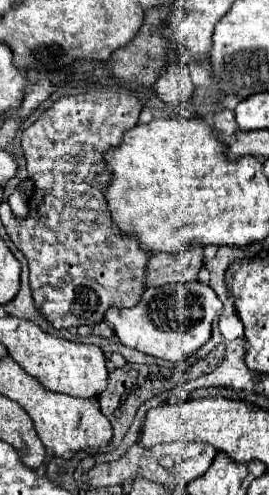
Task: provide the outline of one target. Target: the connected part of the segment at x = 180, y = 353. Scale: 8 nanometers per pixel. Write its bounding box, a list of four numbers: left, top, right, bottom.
[104,281,222,363]

